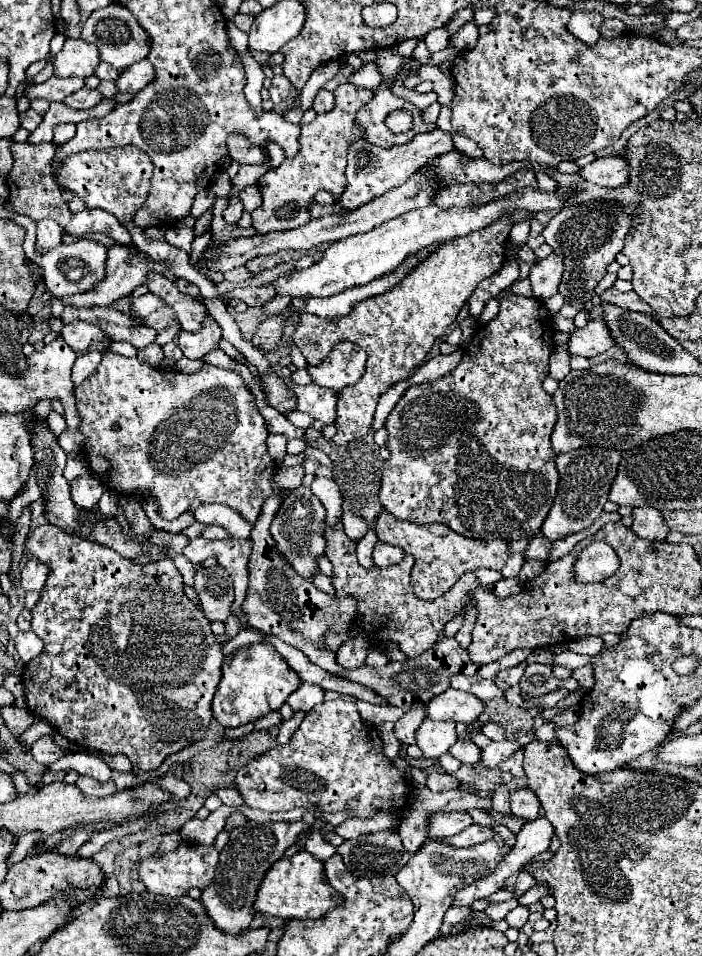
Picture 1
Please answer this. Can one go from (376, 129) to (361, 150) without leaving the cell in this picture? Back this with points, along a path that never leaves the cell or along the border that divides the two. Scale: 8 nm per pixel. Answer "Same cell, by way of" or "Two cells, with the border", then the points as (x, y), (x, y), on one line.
Two cells, with the border (361, 139), (367, 140), (370, 144), (375, 144), (380, 148), (393, 148), (397, 145), (411, 142), (416, 134), (426, 134), (432, 132), (437, 127)

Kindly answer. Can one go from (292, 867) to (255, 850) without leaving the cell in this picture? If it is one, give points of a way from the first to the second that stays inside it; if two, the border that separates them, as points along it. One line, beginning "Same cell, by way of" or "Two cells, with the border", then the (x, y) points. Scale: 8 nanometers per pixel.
Two cells, with the border (256, 914), (254, 902), (265, 875), (283, 857)

